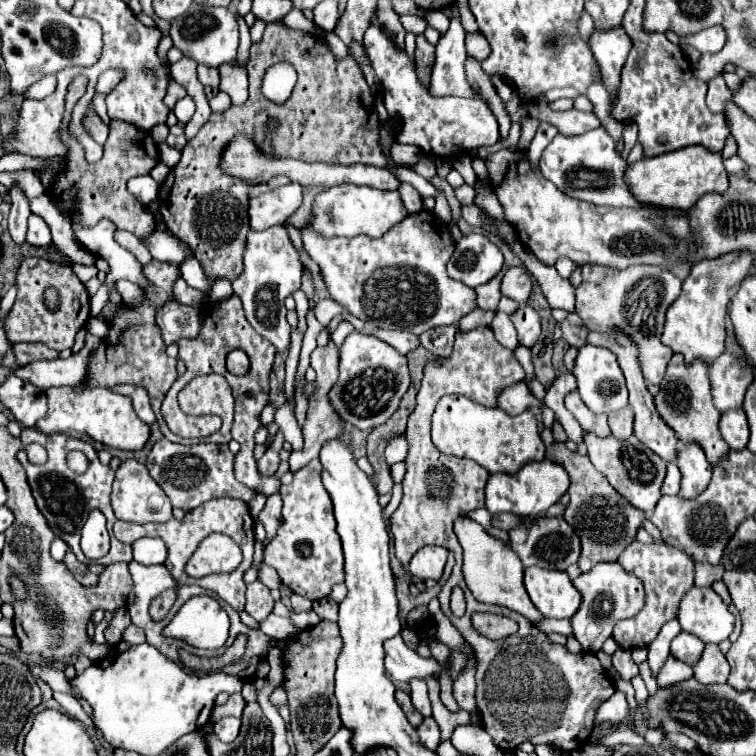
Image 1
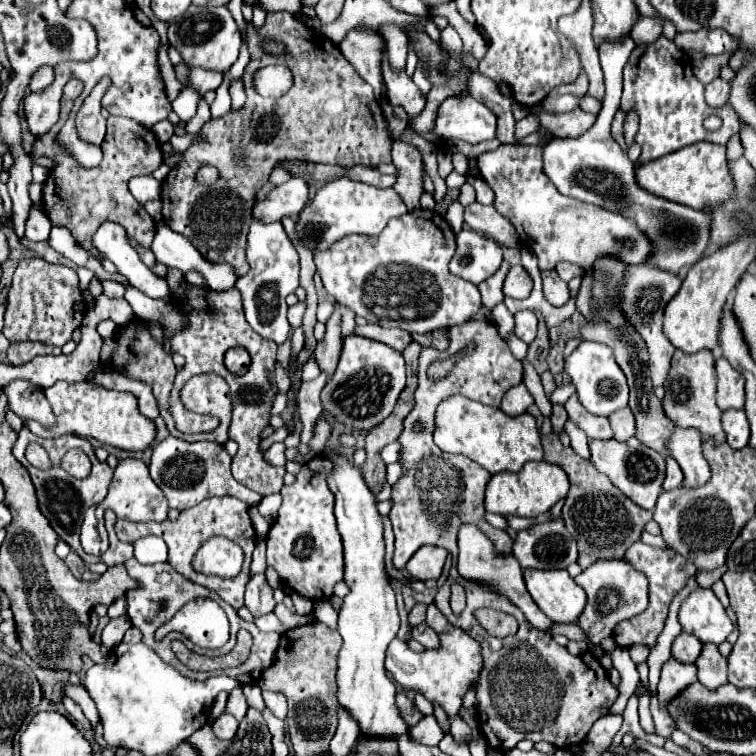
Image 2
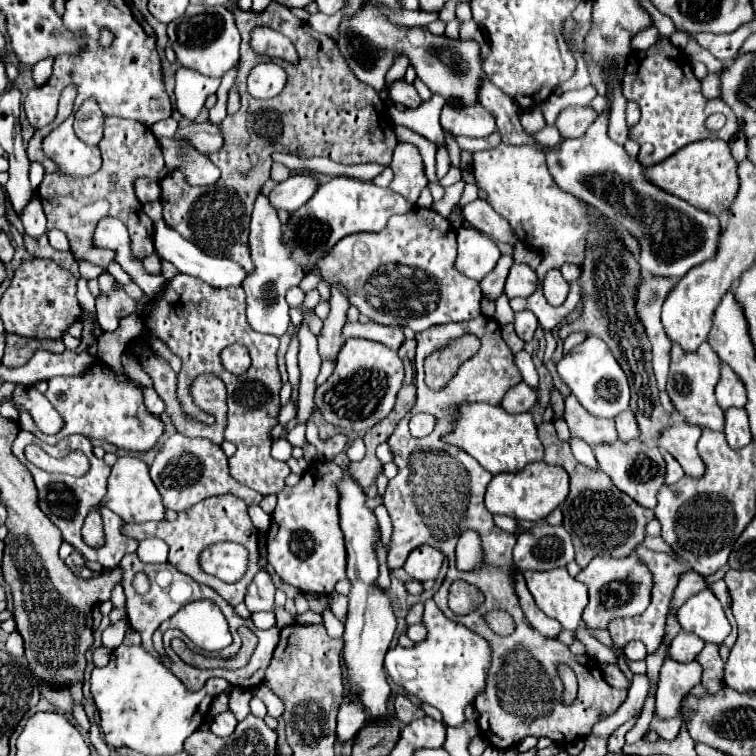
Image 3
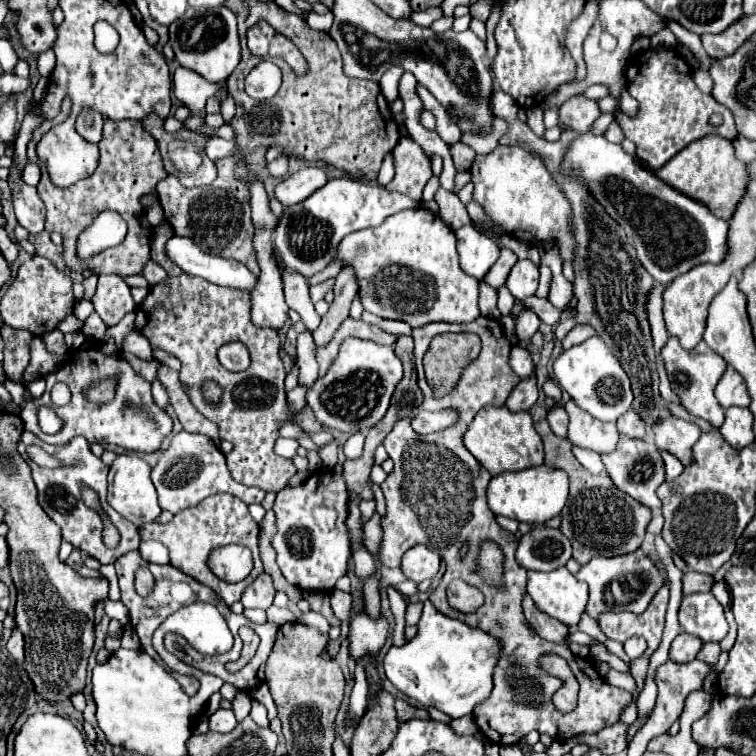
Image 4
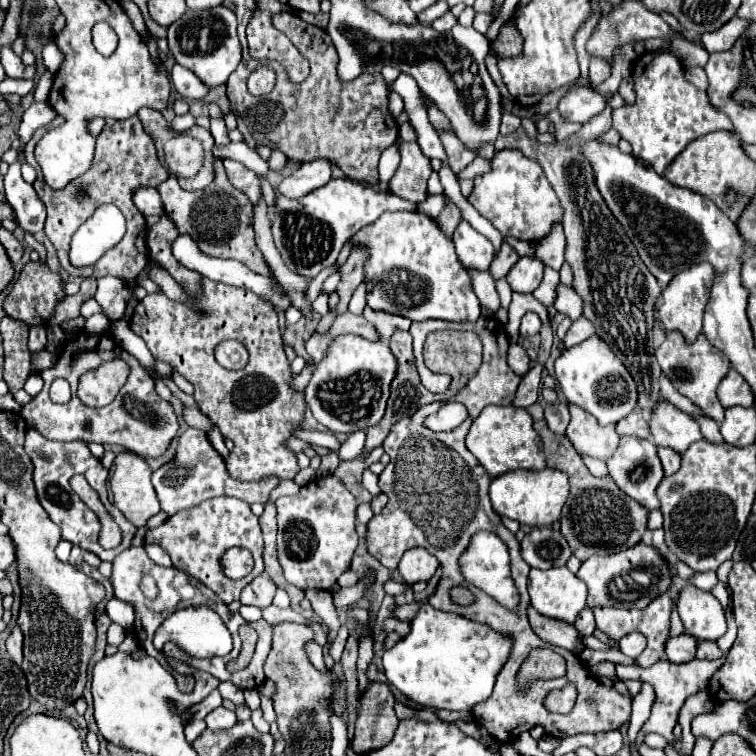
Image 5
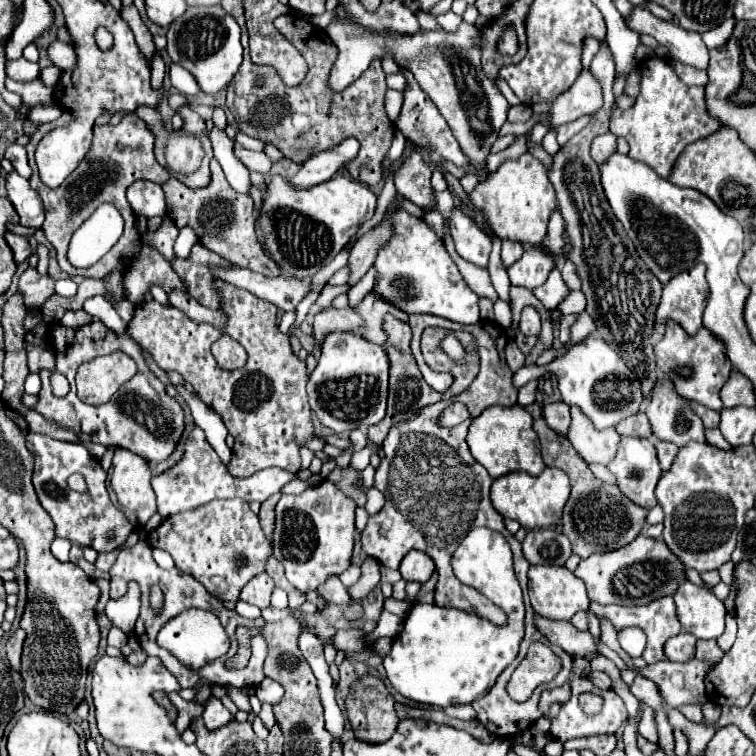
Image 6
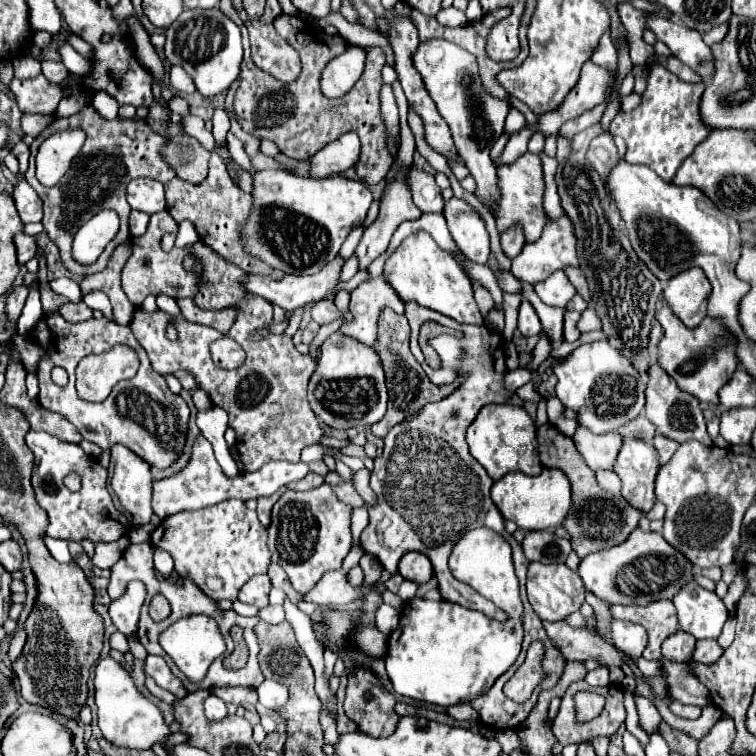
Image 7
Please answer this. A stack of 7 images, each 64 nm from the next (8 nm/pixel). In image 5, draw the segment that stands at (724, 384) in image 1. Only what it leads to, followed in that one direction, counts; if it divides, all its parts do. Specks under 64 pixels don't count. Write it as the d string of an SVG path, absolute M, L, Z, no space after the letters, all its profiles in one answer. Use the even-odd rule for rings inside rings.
M730 370L718 386L718 400L724 408L752 406L754 404L754 394L752 394L748 382L736 370Z

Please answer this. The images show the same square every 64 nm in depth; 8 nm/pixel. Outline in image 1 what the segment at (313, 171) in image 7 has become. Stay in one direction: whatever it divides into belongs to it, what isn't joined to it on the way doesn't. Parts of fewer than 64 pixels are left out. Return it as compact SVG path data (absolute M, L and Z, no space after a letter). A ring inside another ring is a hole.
M290 182L290 184L280 186L276 190L264 192L264 194L250 200L250 210L248 210L250 228L252 230L266 230L274 224L284 224L300 206L302 206L302 184L298 184L298 182Z

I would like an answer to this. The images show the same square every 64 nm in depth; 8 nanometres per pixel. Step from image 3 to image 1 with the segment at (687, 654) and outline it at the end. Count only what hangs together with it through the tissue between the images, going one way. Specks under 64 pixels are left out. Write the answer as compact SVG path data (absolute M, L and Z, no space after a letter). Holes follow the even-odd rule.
M680 632L672 640L672 656L690 664L690 666L700 658L702 650L704 650L704 642L700 642L698 636L692 636L688 632Z

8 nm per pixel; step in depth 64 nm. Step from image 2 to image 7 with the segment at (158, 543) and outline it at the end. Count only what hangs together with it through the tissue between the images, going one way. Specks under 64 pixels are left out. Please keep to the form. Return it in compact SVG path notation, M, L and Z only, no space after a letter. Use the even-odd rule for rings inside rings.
M154 550L154 566L162 572L162 574L172 574L174 566L172 566L172 556L164 550Z

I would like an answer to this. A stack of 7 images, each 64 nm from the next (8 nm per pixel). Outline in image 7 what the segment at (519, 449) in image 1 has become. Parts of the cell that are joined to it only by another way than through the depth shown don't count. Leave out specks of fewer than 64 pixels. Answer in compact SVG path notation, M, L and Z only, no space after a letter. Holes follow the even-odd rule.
M488 404L484 406L476 420L470 424L466 434L470 454L486 468L492 480L500 480L508 472L522 472L528 476L538 476L544 466L538 458L536 426L522 406L514 404Z

